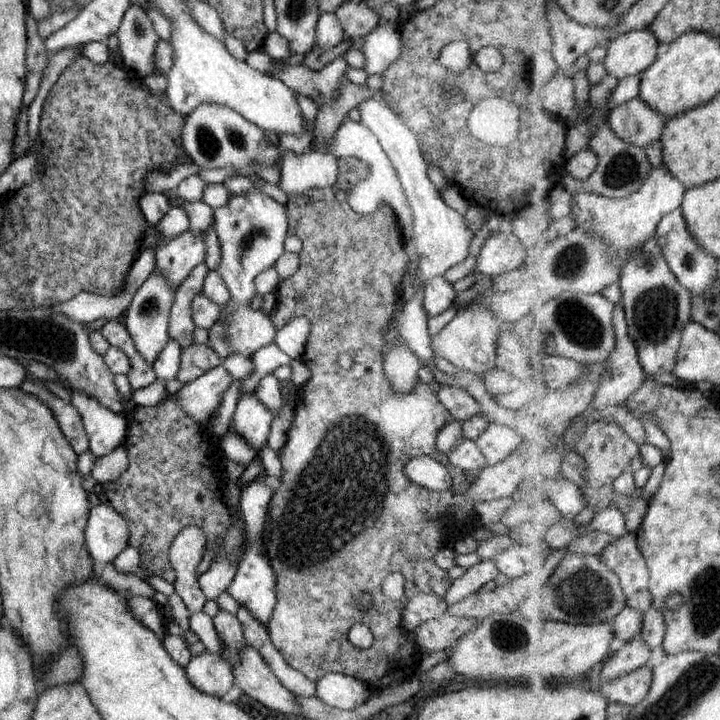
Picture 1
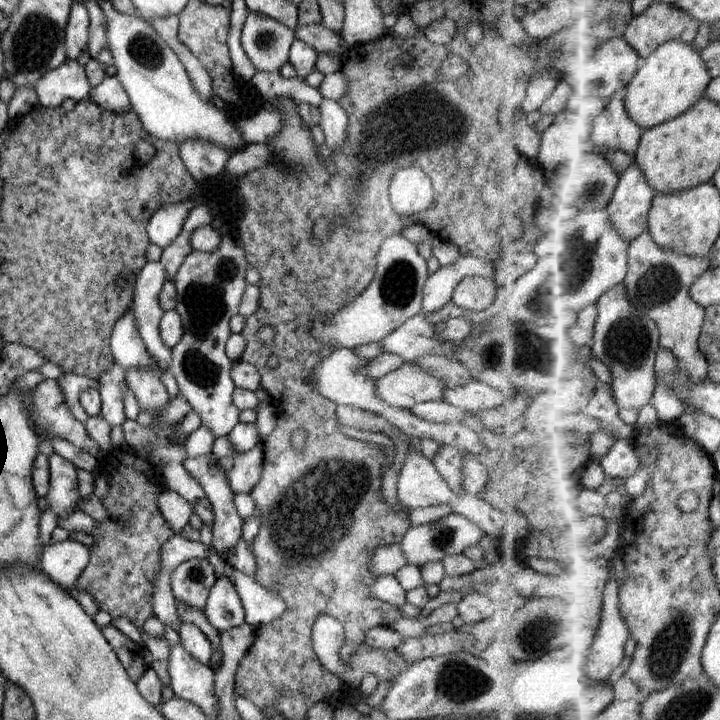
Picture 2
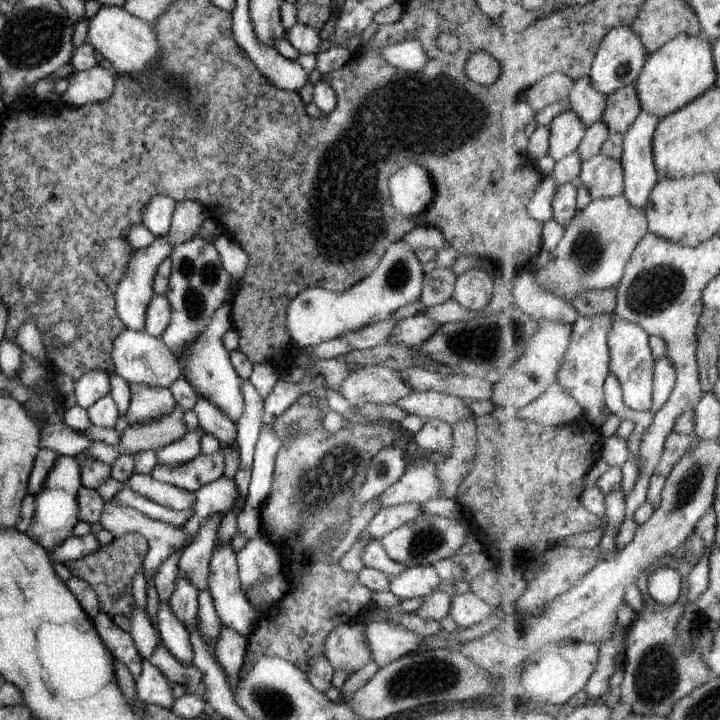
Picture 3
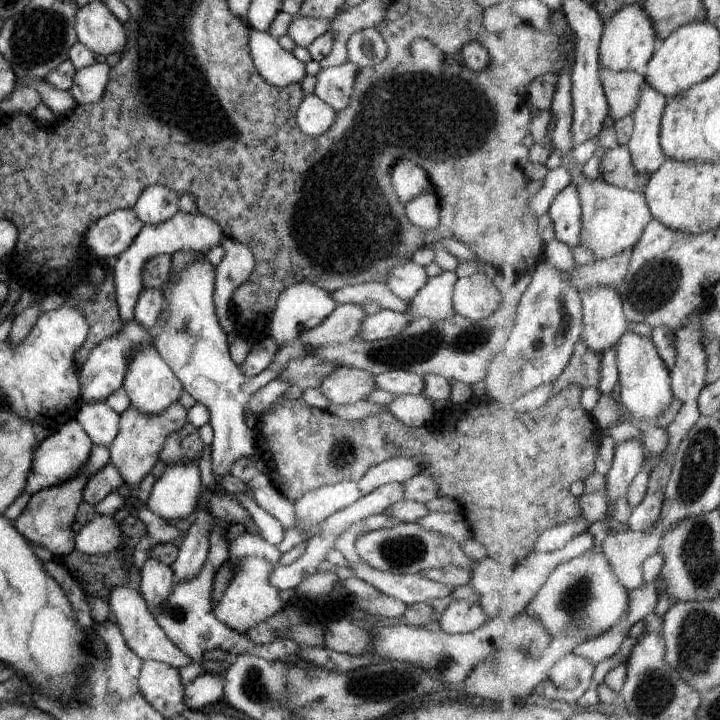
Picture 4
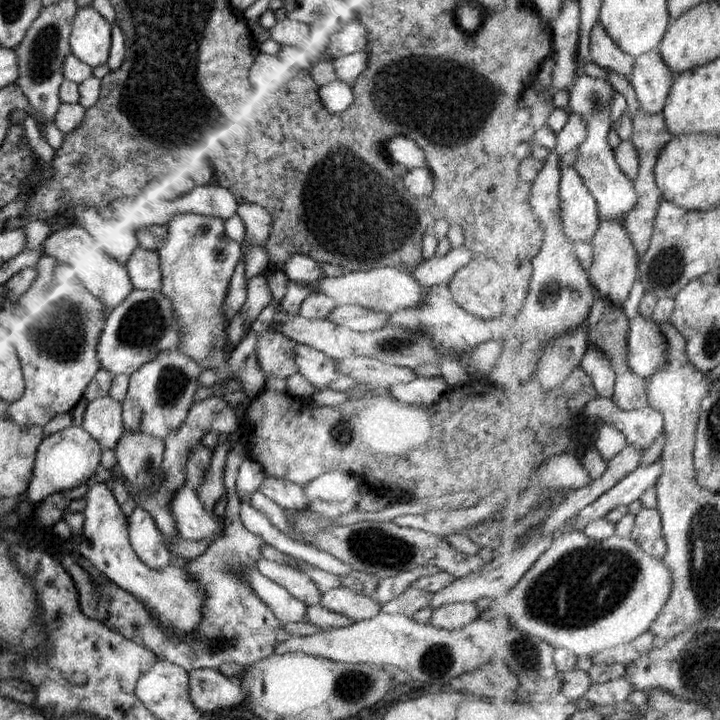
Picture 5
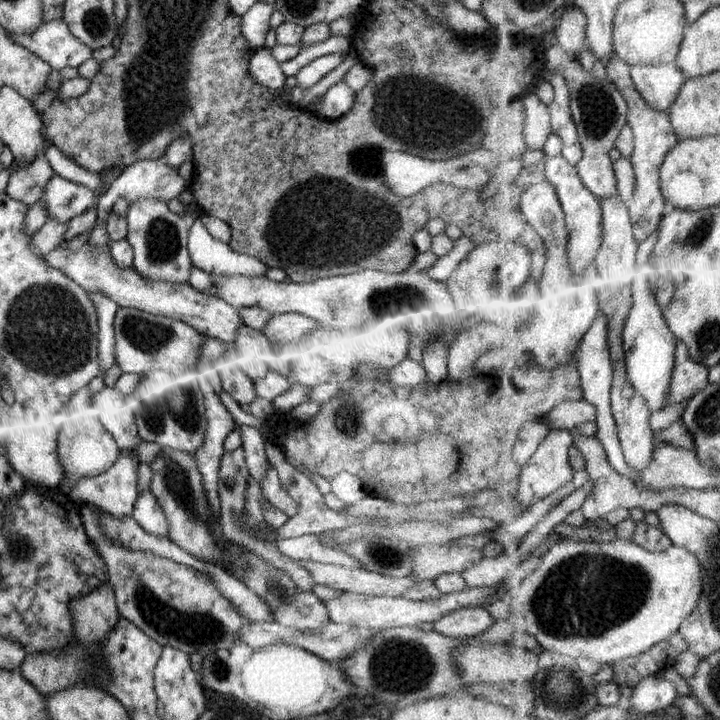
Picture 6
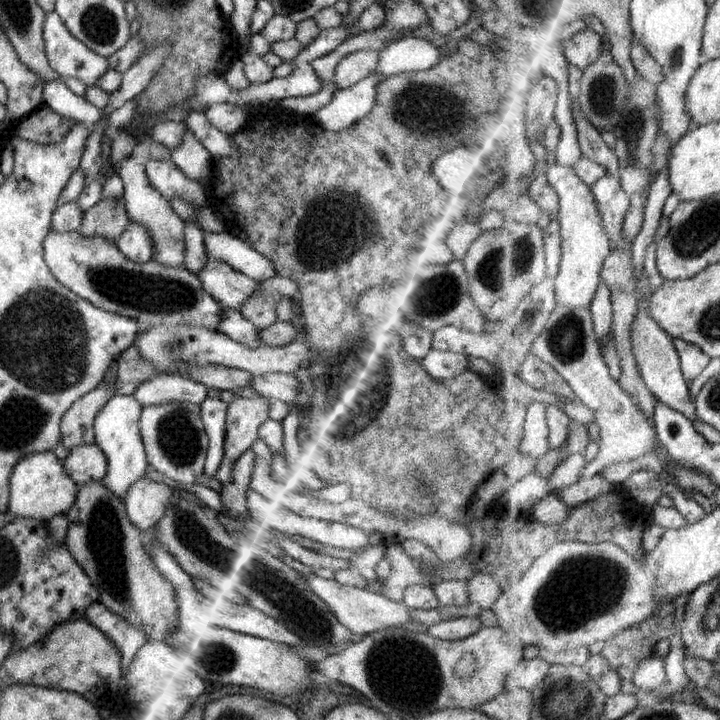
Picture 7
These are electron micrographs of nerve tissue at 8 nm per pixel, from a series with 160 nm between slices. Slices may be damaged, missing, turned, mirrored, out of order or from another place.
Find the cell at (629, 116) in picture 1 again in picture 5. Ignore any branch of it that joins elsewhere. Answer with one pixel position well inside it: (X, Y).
(603, 50)

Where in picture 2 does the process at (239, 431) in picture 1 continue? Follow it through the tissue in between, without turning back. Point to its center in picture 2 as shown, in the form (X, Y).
(226, 524)

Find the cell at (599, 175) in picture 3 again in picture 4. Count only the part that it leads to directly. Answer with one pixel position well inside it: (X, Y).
(617, 167)

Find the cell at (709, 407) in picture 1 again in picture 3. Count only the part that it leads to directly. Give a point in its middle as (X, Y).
(659, 670)

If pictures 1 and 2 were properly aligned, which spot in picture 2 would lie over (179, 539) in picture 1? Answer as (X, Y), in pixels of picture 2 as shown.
(149, 578)

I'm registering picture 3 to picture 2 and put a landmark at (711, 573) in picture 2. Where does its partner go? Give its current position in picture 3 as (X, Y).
(711, 579)

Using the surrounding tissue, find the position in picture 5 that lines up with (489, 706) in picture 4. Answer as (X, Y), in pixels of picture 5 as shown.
(479, 697)

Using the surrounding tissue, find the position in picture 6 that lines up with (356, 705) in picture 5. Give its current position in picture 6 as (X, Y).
(358, 704)

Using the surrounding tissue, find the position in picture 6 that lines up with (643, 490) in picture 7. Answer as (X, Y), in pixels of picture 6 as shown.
(638, 498)

